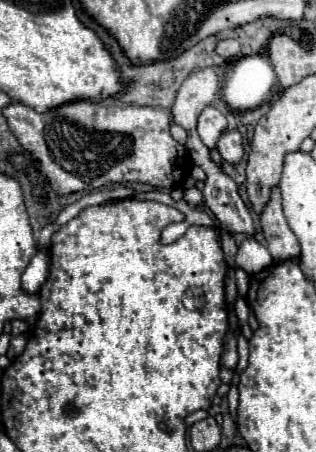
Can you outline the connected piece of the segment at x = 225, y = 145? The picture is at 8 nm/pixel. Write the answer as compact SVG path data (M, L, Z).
M226 131L218 141L218 151L226 163L240 163L244 157L244 141L238 131Z

